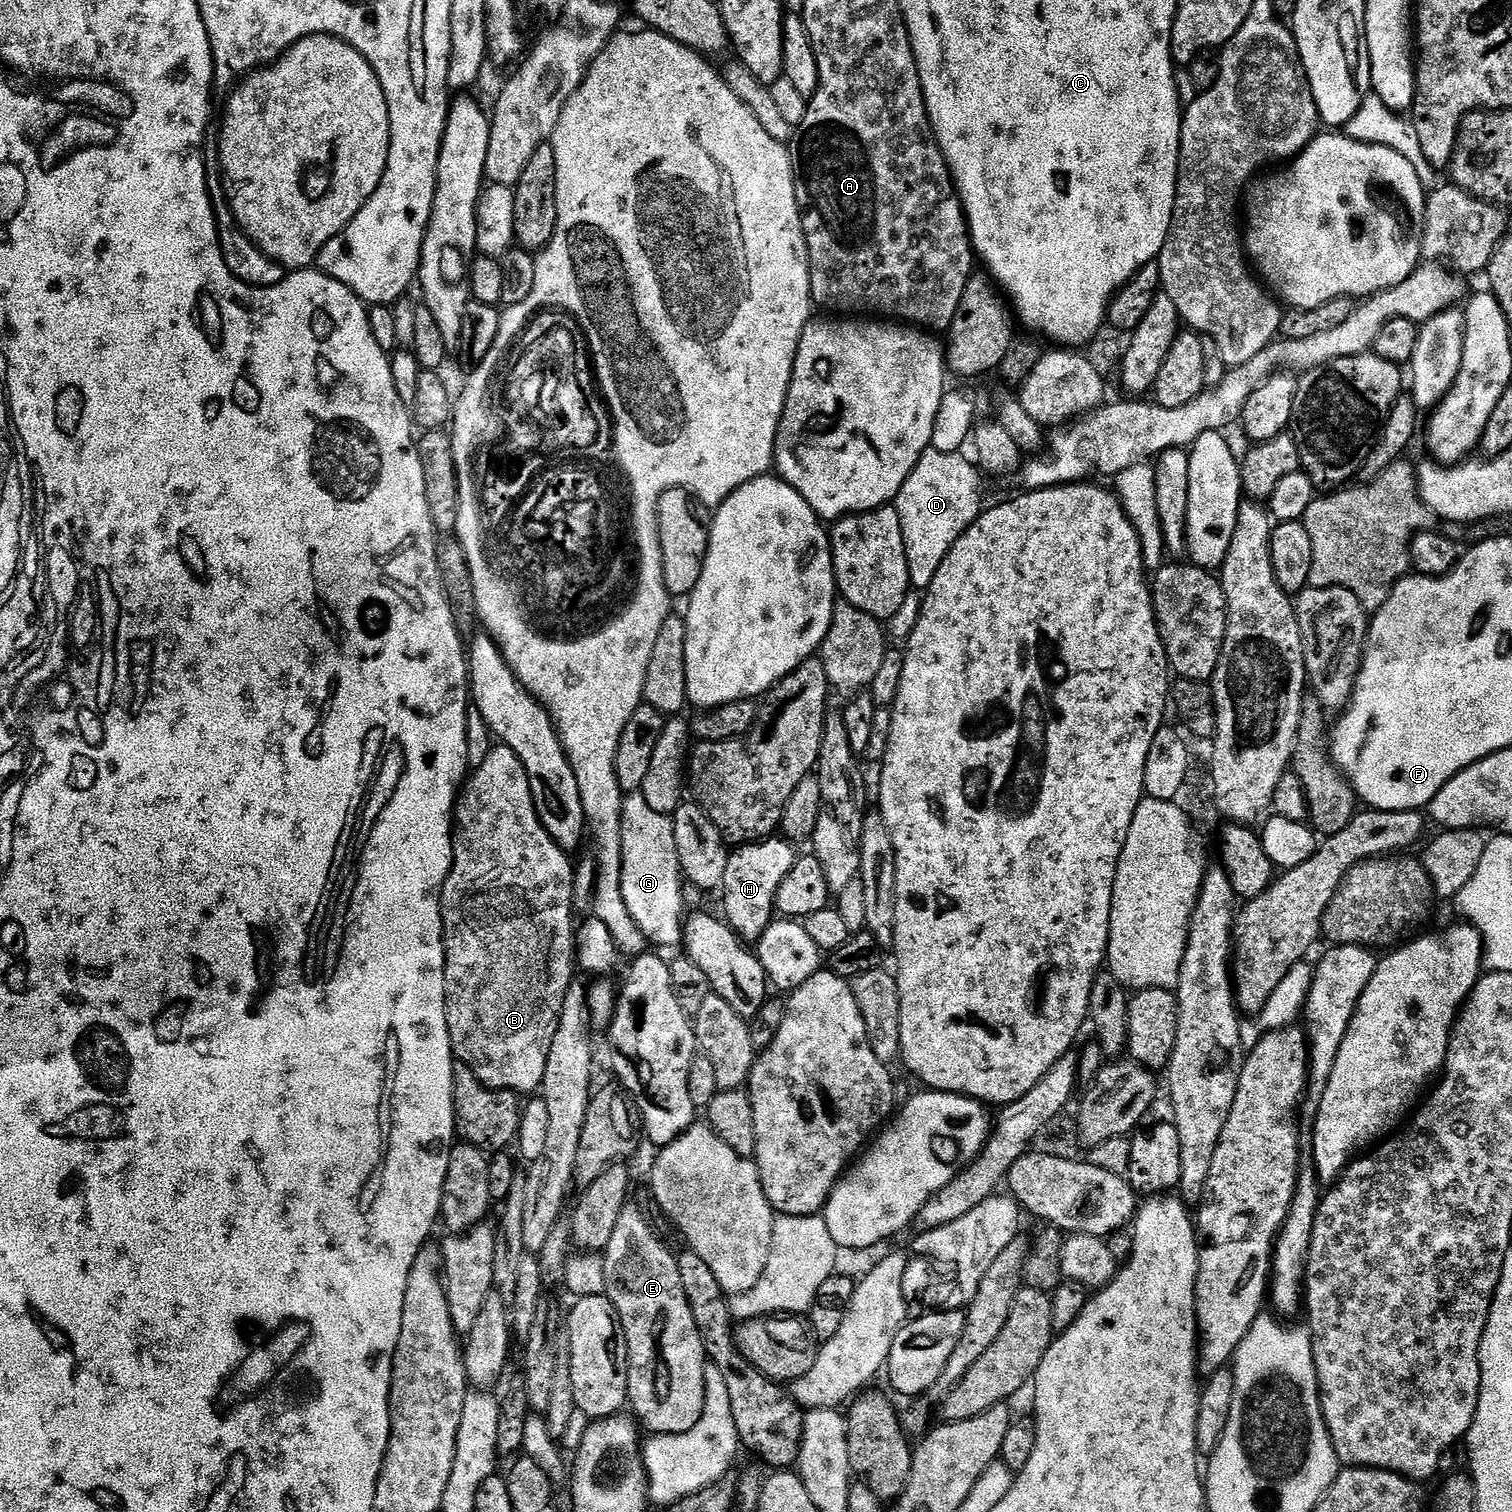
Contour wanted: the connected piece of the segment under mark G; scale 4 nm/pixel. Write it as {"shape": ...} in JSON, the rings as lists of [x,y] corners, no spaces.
{"shape":[[[629,793],[624,802],[624,818],[628,829],[624,835],[624,874],[622,892],[636,925],[656,944],[672,948],[686,936],[684,920],[685,877],[676,880],[679,852],[672,852],[672,840],[677,840],[676,827],[669,815],[650,808],[644,794]]]}

